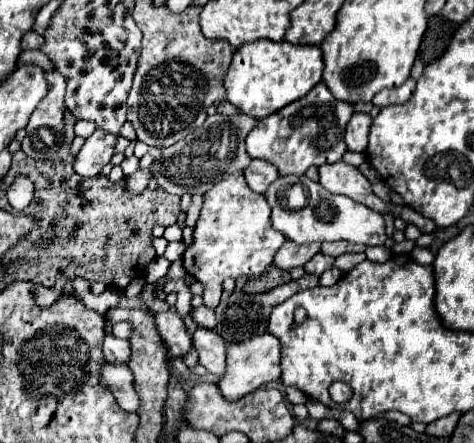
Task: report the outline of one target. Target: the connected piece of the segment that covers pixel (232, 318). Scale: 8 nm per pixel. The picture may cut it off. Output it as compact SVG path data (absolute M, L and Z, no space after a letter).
M304 275L302 279L298 281L290 281L286 285L280 285L268 293L260 293L260 295L248 295L248 293L242 293L242 291L234 291L230 295L228 301L222 301L218 307L216 307L216 319L218 319L218 325L214 327L214 331L218 335L222 335L226 341L244 341L244 339L250 339L252 335L260 335L268 329L268 317L272 313L272 309L278 305L278 303L284 303L288 297L292 297L294 293L302 291L302 289L312 289L318 285L318 277L316 275Z

